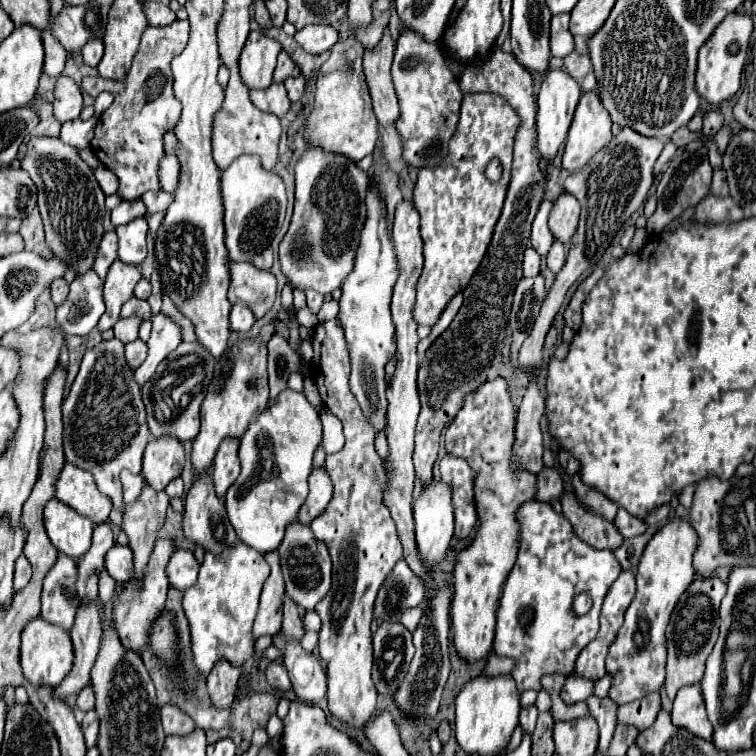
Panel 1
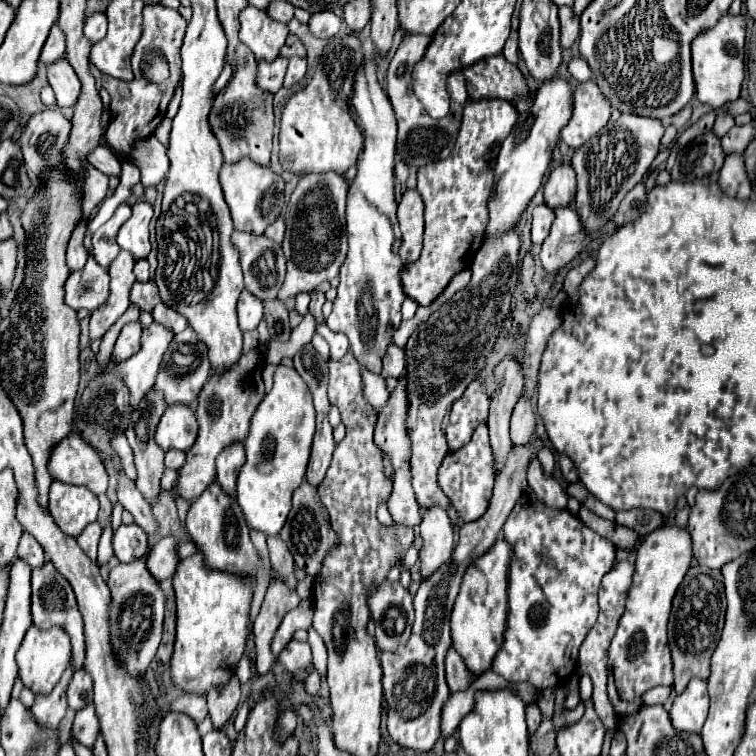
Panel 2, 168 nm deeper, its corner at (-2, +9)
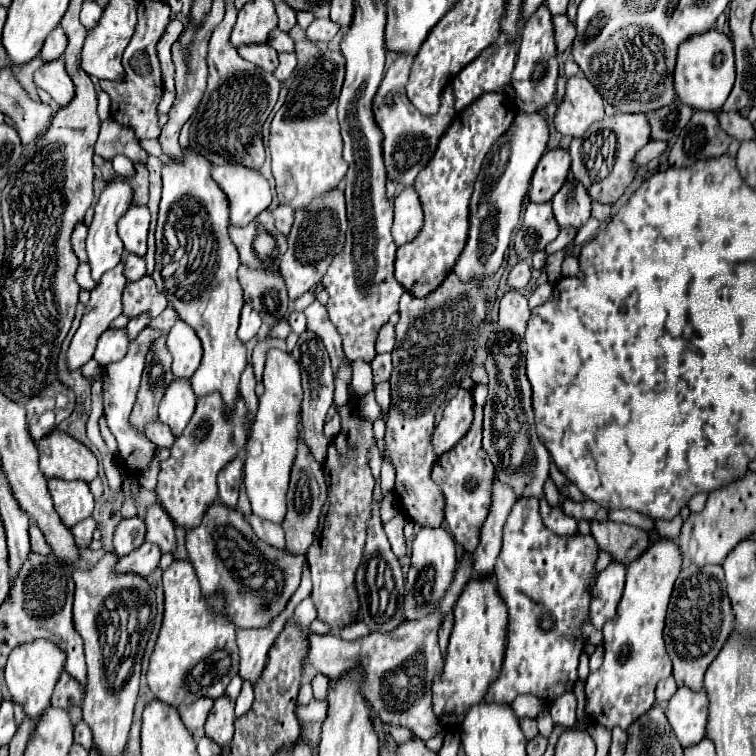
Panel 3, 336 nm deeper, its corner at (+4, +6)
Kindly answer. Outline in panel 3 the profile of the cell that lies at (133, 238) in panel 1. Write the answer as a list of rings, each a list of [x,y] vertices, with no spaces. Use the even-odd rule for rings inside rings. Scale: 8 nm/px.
[[[130,206],[128,212],[118,220],[118,234],[124,242],[124,248],[132,254],[144,256],[150,228],[148,206]]]

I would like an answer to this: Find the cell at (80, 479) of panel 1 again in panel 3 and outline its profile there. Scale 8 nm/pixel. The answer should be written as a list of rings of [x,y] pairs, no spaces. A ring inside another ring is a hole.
[[[52,430],[44,436],[38,442],[38,450],[40,468],[46,478],[80,478],[92,482],[98,476],[98,464],[92,450],[62,430]]]

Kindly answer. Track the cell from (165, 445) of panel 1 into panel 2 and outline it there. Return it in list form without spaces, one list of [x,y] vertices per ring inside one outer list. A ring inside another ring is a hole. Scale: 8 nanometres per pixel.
[[[174,405],[164,411],[158,427],[156,427],[156,445],[168,453],[172,449],[176,451],[188,451],[198,433],[198,423],[190,407]]]

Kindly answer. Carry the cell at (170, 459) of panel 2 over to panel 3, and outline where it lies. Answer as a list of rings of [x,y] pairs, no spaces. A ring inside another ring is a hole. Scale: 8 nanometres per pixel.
[[[156,418],[154,422],[148,422],[144,432],[146,432],[146,436],[148,436],[148,438],[158,446],[158,448],[162,448],[162,446],[170,448],[172,442],[174,442],[174,436],[172,436],[170,428],[168,428],[166,424],[162,424],[158,418]]]

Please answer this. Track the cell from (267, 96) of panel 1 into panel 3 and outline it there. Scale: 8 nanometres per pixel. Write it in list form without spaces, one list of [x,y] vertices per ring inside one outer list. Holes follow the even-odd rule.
[[[240,44],[238,54],[266,72],[274,72],[278,64],[278,52],[268,44]]]

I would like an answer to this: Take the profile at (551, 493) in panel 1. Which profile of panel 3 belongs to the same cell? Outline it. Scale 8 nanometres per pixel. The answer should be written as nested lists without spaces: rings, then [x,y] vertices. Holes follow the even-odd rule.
[[[544,498],[540,500],[540,514],[546,524],[556,534],[578,534],[578,522],[572,516],[566,516],[562,508],[552,508]]]

